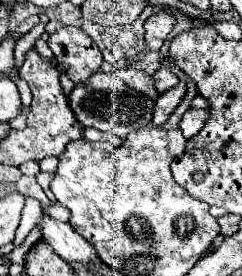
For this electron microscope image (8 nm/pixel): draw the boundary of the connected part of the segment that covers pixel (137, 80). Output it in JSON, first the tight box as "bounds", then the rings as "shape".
{"bounds":[113,67,159,99],"shape":[[[119,67],[119,69],[115,69],[113,73],[115,73],[121,81],[125,81],[129,87],[145,93],[147,97],[151,97],[151,99],[157,99],[157,97],[159,97],[159,93],[155,91],[155,87],[153,87],[153,83],[151,83],[151,77],[149,77],[147,73],[139,71],[139,69],[133,69],[133,67]]]}

